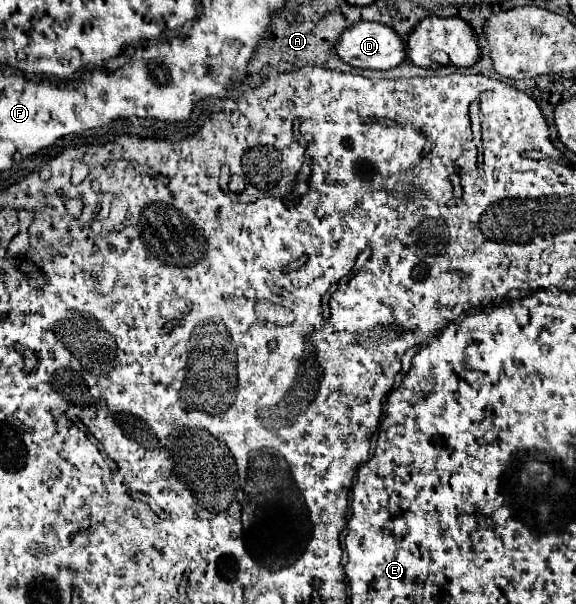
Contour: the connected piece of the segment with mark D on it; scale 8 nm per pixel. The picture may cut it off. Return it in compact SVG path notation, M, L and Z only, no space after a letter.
M357 22L349 26L349 30L345 30L337 38L333 50L345 64L357 66L357 68L369 68L369 70L389 70L407 60L405 40L397 32L393 32L393 28L377 22Z

